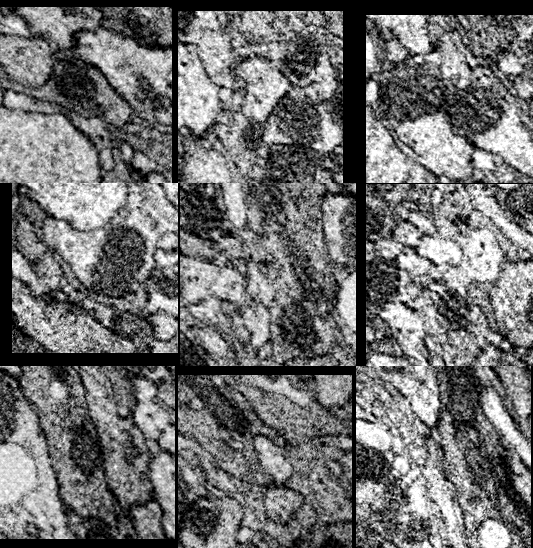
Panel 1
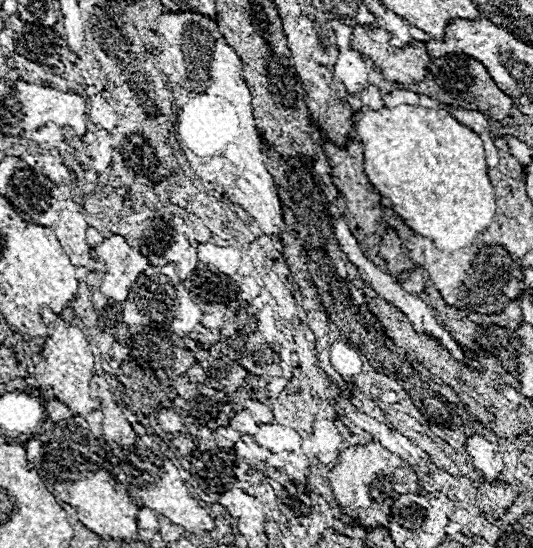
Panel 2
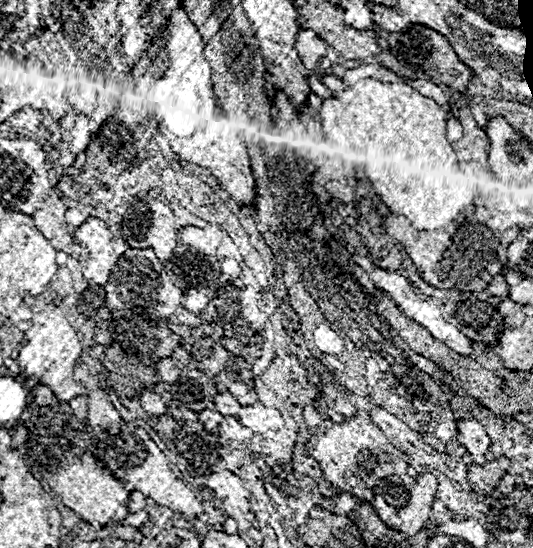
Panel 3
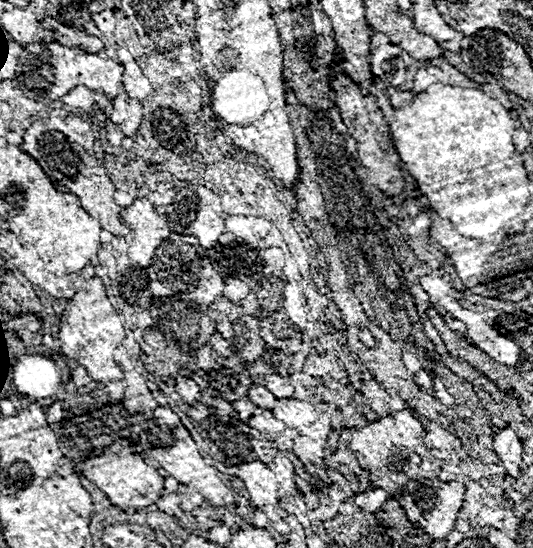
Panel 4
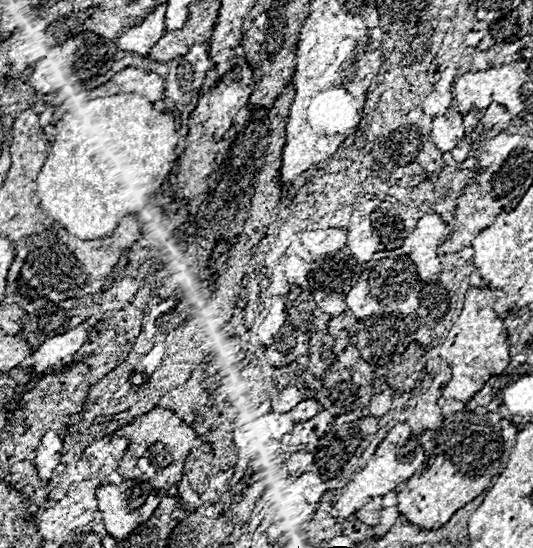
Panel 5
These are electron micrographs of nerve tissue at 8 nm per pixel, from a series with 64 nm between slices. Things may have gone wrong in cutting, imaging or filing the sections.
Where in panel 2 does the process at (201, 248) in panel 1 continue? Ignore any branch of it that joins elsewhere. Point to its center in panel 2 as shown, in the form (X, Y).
(35, 73)

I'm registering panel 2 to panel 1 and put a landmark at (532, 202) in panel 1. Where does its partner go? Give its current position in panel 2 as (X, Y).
(370, 387)

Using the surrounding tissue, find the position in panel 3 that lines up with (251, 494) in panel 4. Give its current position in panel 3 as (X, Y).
(221, 503)

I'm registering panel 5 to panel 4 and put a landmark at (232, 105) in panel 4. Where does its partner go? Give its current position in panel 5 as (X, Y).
(341, 119)

